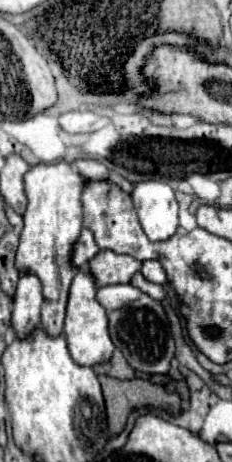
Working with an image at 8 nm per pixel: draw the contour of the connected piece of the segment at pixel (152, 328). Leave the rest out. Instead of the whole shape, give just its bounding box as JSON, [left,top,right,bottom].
[97,283,175,375]

